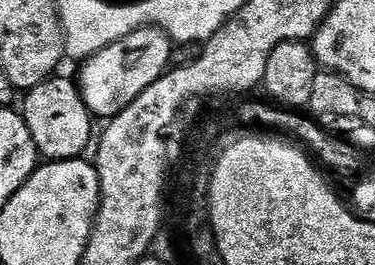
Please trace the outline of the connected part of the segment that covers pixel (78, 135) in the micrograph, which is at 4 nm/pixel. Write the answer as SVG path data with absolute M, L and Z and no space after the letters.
M54 75L48 81L38 83L38 87L27 90L23 94L22 112L26 127L30 127L30 135L34 135L36 150L40 152L41 158L48 161L74 161L83 158L84 152L87 149L89 152L93 144L94 118L82 99L79 84L60 76Z

